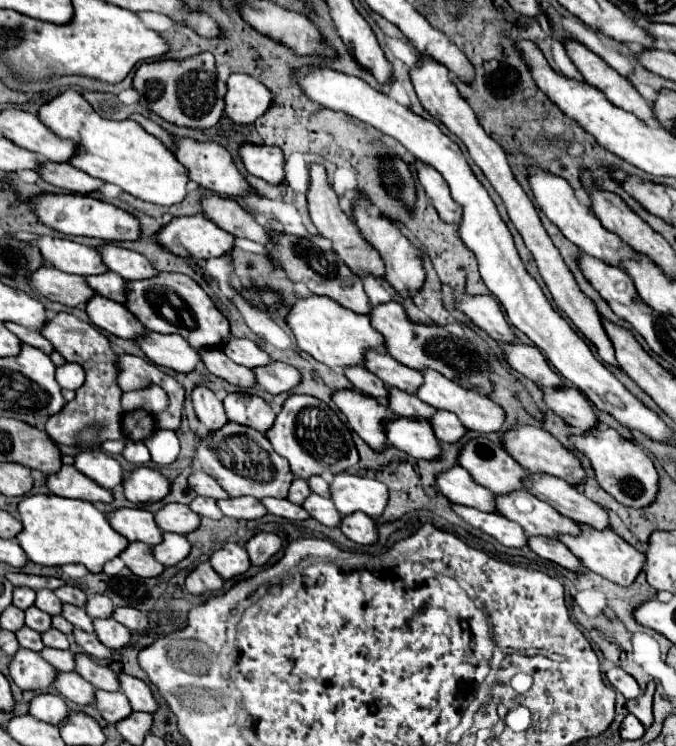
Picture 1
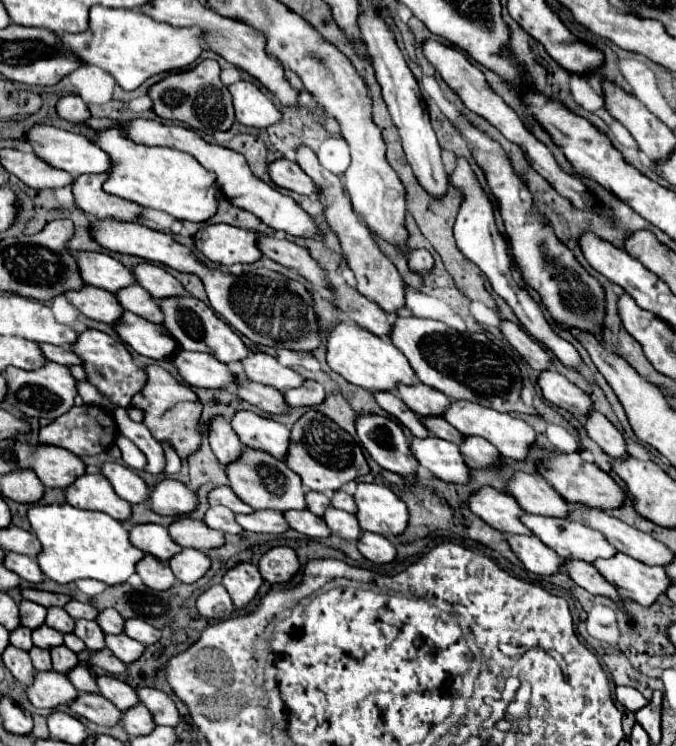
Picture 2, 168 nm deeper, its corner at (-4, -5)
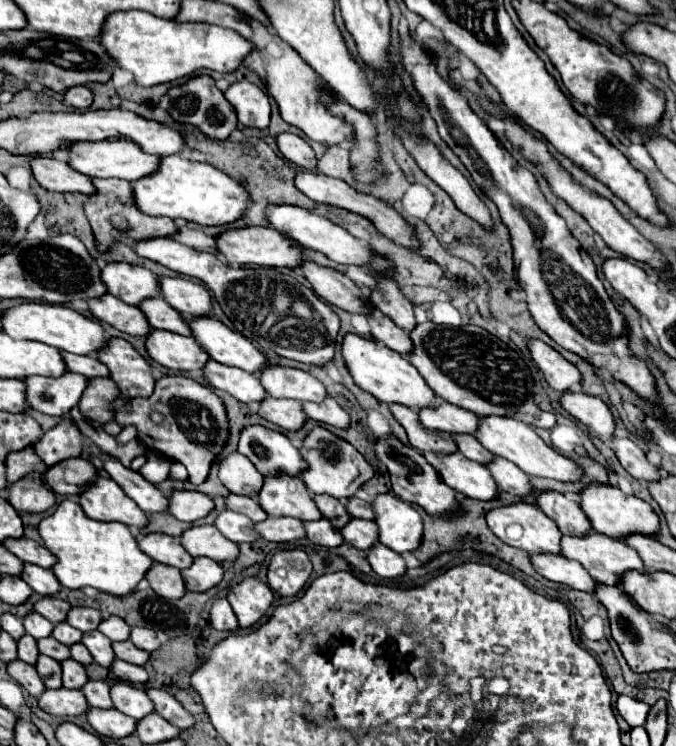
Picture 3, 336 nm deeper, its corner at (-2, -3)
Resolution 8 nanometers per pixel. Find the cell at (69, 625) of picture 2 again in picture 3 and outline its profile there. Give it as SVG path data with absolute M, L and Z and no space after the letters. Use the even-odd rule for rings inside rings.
M59 622L59 624L55 624L51 636L53 636L55 640L59 640L59 642L71 646L71 644L75 644L75 642L81 642L83 632L77 630L77 628L73 628L73 626L67 624L67 622Z

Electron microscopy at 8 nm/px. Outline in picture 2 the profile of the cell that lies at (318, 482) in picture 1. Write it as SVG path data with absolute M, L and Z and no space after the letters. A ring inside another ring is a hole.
M343 490L333 492L333 496L331 496L331 506L355 514L355 500L353 500L353 496L349 496L349 494L343 492Z

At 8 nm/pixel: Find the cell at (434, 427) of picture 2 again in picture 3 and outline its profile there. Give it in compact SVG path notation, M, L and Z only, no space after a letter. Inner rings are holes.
M451 434L451 436L455 440L455 444L457 444L457 450L465 458L481 462L481 464L487 464L493 458L493 454L489 450L481 448L481 444L477 444L477 440L473 440L473 436L469 436L469 434Z

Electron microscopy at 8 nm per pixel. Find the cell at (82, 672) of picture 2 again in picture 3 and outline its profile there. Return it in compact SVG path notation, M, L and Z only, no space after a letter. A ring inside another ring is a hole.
M89 680L89 682L85 682L81 692L85 694L89 706L95 706L95 708L113 708L113 702L109 698L109 684L97 682L97 680Z

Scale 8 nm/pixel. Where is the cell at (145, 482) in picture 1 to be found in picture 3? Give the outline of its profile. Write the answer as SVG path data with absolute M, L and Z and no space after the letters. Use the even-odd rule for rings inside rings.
M173 490L167 500L167 512L185 522L201 520L213 510L213 500L197 490Z

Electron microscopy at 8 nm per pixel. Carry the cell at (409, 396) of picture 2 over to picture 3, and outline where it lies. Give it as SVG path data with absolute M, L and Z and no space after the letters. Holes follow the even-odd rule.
M439 400L435 408L421 408L419 420L427 428L449 432L449 434L453 434L453 432L469 434L477 426L477 416L473 412L463 410L459 406L443 402L443 400Z

